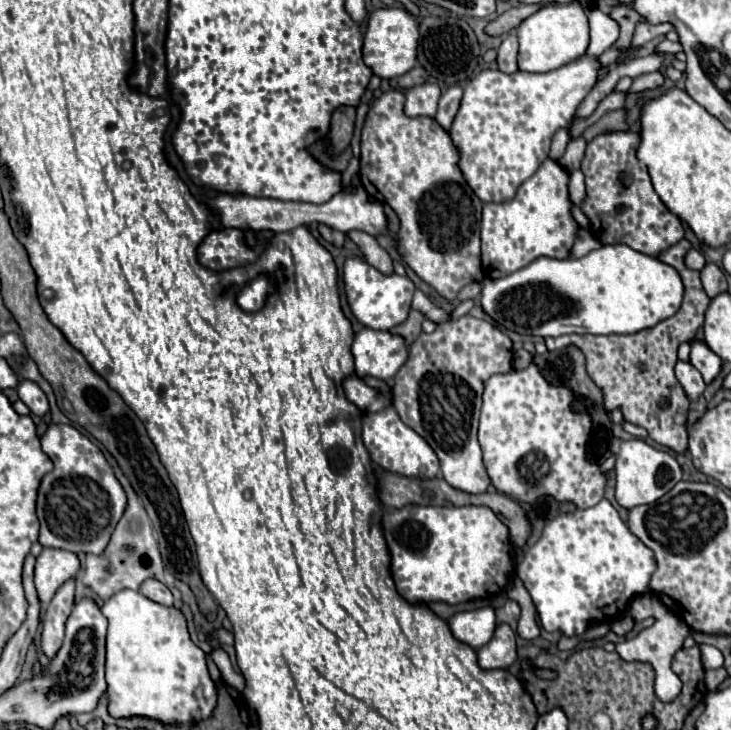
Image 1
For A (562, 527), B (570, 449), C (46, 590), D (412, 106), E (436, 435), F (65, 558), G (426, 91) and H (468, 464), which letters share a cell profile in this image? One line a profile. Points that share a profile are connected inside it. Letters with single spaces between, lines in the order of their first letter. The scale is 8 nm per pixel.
A
B
C F
D G
E H

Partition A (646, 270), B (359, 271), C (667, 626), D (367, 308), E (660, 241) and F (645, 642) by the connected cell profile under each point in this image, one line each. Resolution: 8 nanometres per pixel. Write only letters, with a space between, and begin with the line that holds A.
A
B D
C F
E

